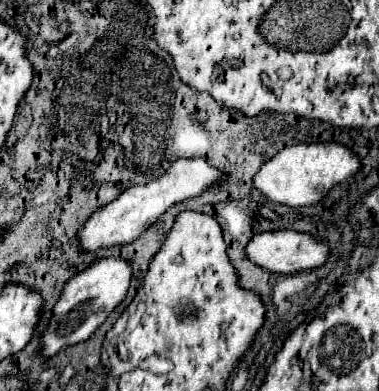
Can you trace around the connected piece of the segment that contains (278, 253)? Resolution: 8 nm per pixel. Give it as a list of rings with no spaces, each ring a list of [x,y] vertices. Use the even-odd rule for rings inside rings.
[[[277,230],[277,232],[259,232],[255,234],[247,248],[245,248],[247,258],[261,266],[267,268],[269,272],[275,274],[295,274],[295,272],[303,272],[303,270],[311,270],[317,268],[321,264],[325,264],[327,254],[329,254],[329,246],[323,244],[321,240],[309,236],[309,234],[301,234],[301,232],[293,232],[293,230]]]

